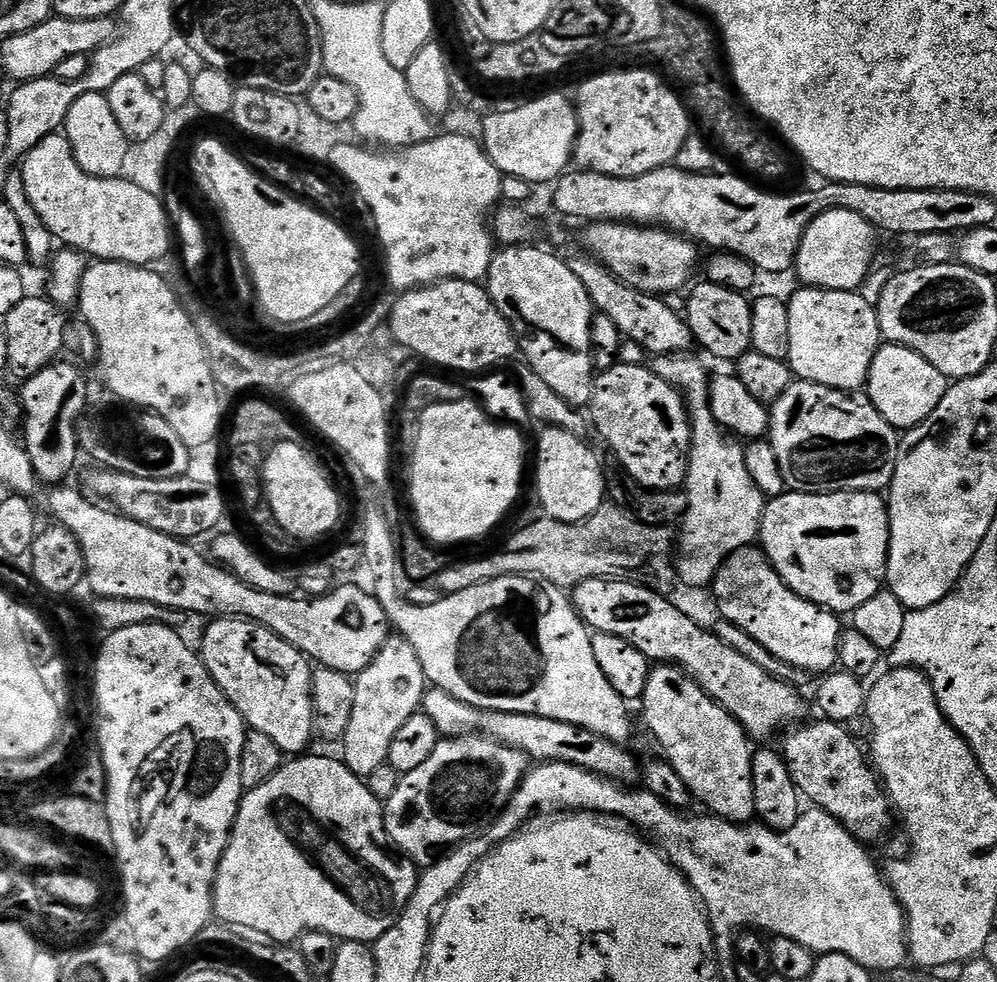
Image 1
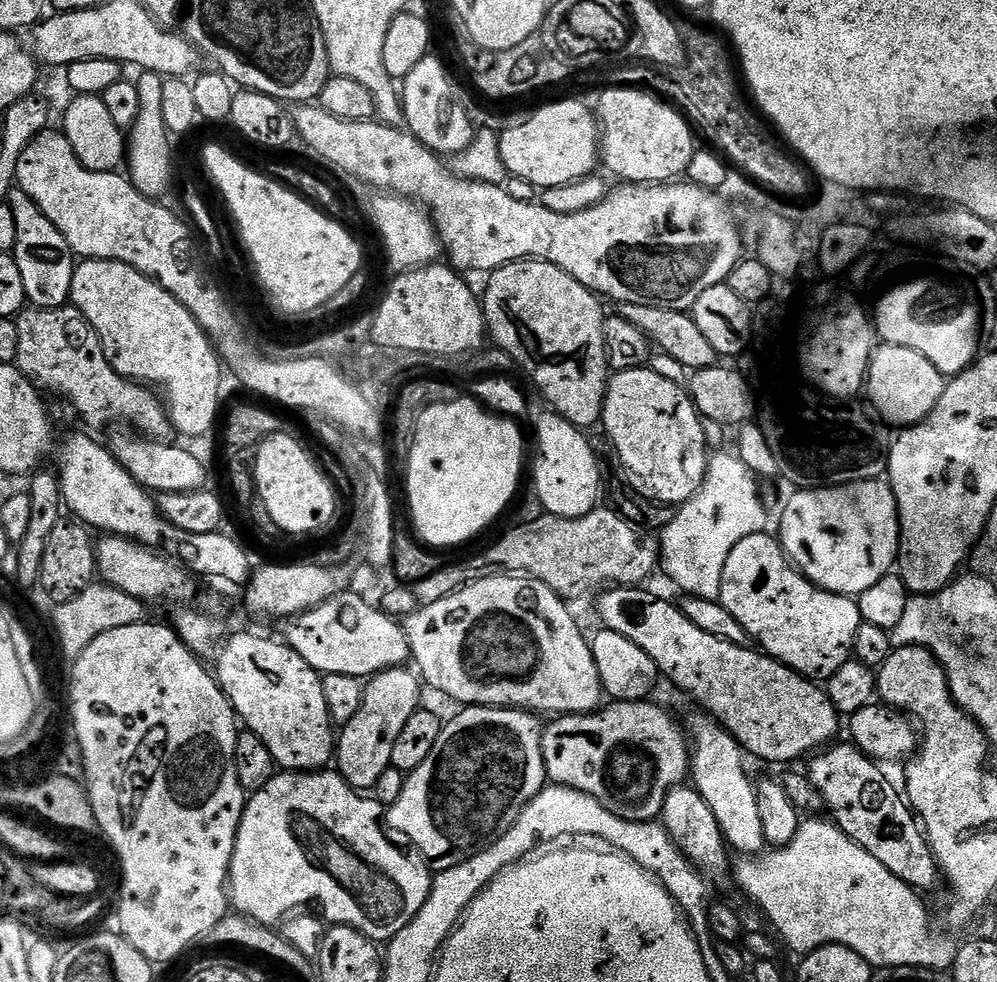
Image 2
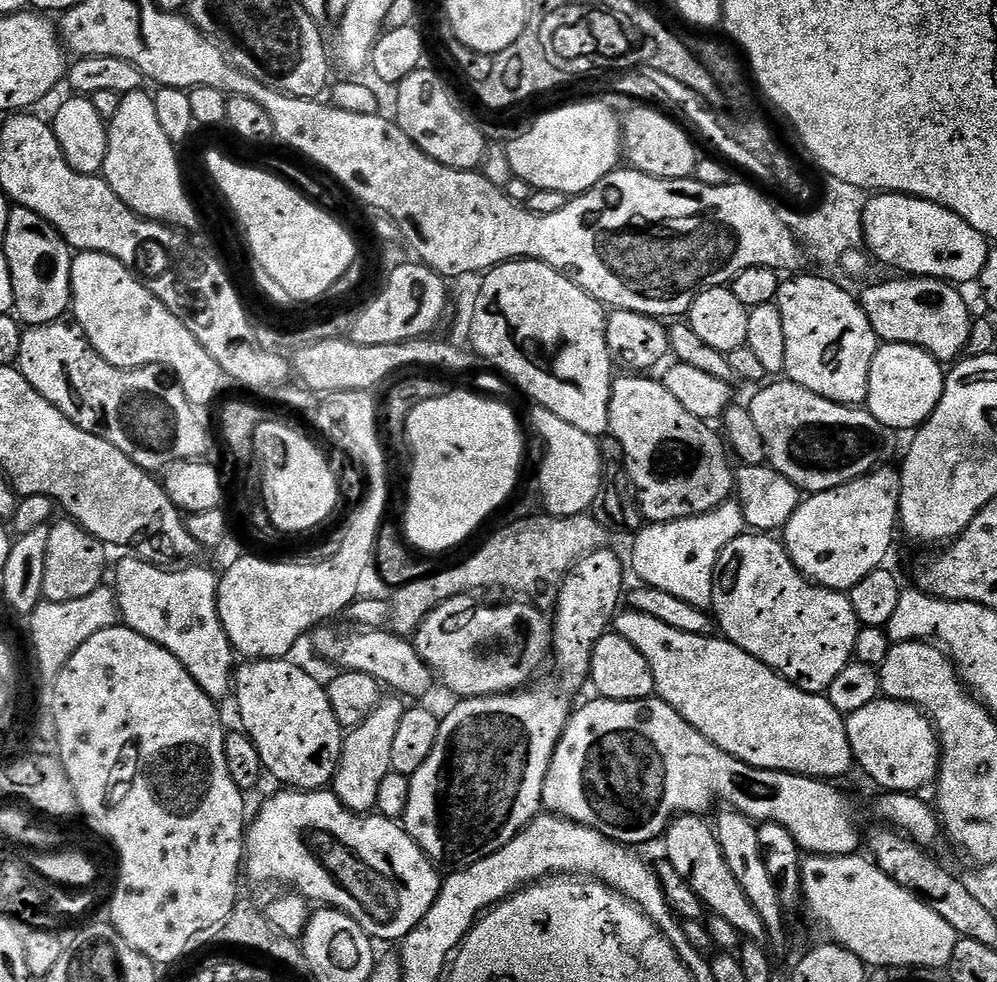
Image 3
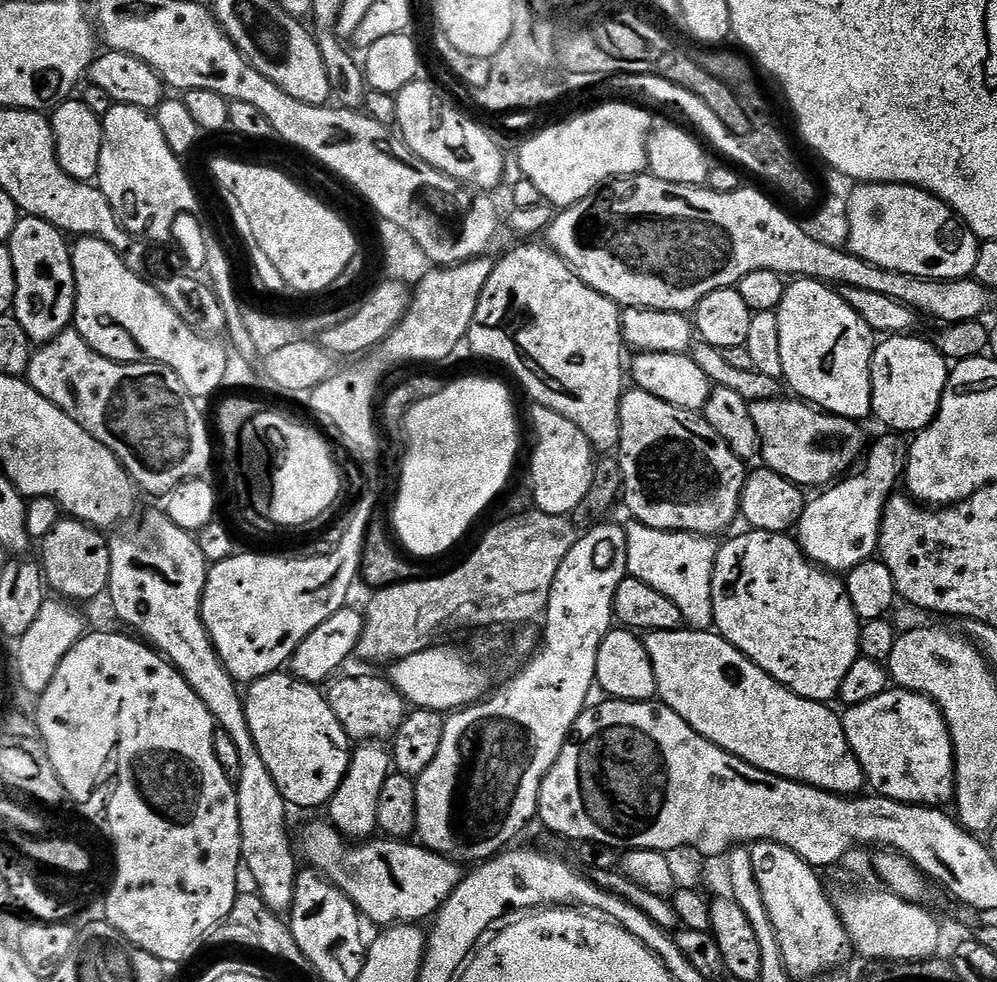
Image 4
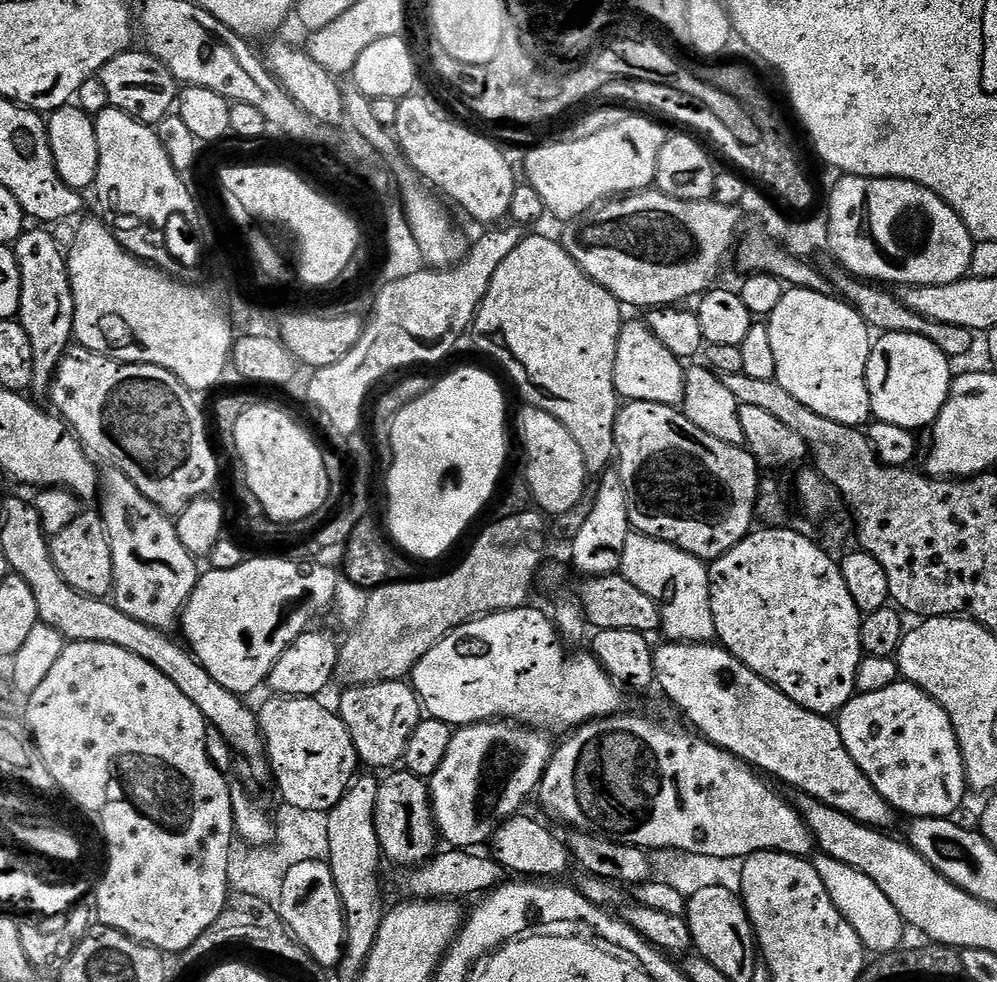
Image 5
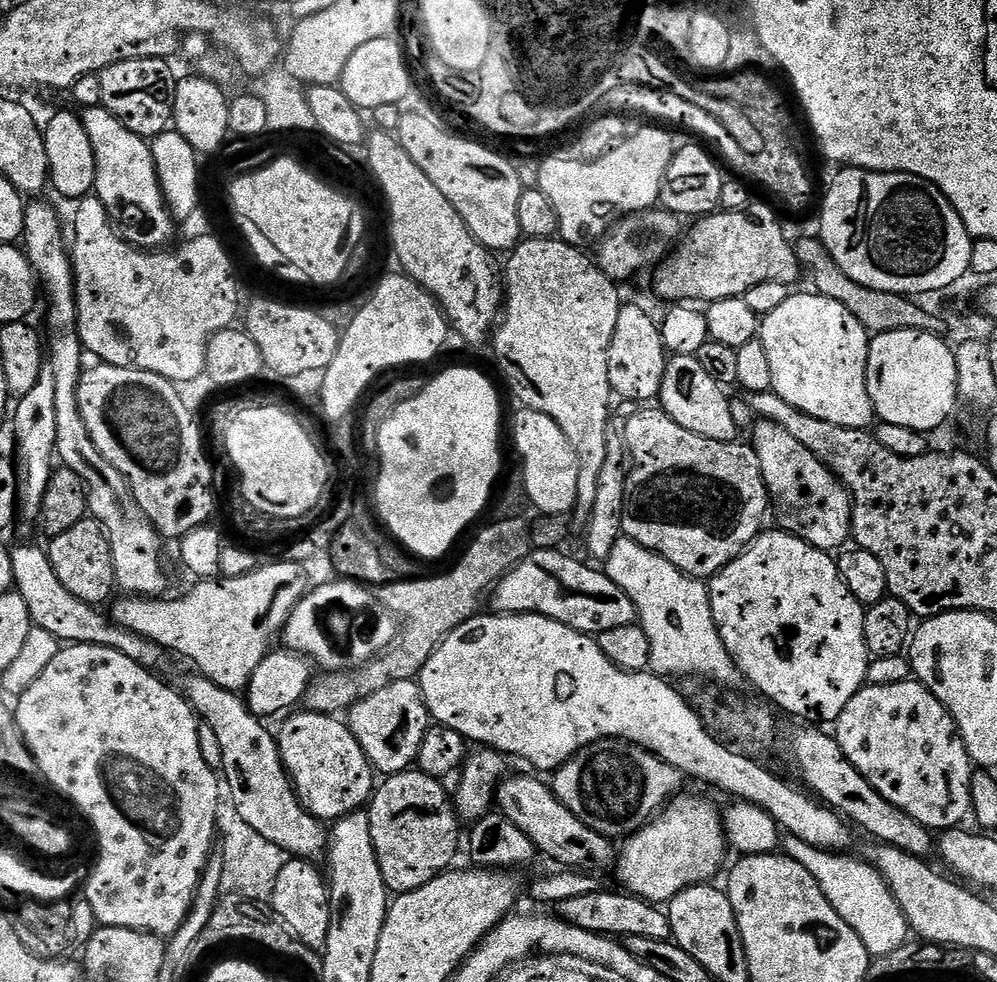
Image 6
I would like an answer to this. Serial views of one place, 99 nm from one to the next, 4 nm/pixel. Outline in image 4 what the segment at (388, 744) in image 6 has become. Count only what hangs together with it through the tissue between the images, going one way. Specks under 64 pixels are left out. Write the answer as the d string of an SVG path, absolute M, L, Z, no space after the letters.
M343 676L327 685L326 695L330 710L334 710L338 722L342 722L349 741L391 741L406 715L406 701L402 693L393 686L391 679L385 677L383 680L380 676Z

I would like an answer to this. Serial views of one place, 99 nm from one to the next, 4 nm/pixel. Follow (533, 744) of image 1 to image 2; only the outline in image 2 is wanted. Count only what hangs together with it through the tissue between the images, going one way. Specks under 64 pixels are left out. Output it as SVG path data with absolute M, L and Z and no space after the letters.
M612 702L595 712L564 714L543 729L544 771L553 785L573 788L594 798L610 814L634 823L655 821L663 810L663 800L672 788L685 783L690 772L690 744L680 728L653 702L626 704Z

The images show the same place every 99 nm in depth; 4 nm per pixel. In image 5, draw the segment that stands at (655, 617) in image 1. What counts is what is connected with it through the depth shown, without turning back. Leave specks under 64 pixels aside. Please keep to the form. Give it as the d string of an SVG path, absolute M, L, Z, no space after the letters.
M664 642L661 648L657 647L655 649L654 666L656 667L655 683L658 685L658 688L660 684L661 690L668 695L669 702L672 703L674 707L680 708L681 714L693 724L691 727L695 729L703 739L710 741L711 744L718 745L719 748L725 748L727 752L732 752L738 759L745 760L746 763L752 765L753 768L759 770L761 773L767 774L769 777L777 776L782 783L789 784L792 788L797 788L795 790L797 793L805 796L813 796L815 800L822 801L827 808L838 810L842 814L854 818L860 824L866 824L870 828L878 828L881 830L891 829L892 816L894 816L892 805L886 802L886 798L882 798L882 794L878 794L878 790L874 790L870 778L866 778L866 774L862 774L858 762L854 762L854 758L850 758L850 750L846 750L846 746L842 742L840 726L835 719L819 716L810 710L806 710L802 706L798 706L798 702L786 698L786 694L782 694L782 690L778 690L770 682L766 682L761 676L754 674L754 670L750 670L750 666L746 666L738 658L734 658L734 654L730 654L727 648L716 642L709 642L707 644Z

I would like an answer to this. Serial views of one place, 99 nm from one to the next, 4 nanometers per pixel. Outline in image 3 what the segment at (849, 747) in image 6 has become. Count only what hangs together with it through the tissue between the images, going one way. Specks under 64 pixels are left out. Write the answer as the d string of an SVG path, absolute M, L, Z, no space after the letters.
M878 698L846 716L852 759L884 792L917 793L939 775L940 748L931 720L916 705Z

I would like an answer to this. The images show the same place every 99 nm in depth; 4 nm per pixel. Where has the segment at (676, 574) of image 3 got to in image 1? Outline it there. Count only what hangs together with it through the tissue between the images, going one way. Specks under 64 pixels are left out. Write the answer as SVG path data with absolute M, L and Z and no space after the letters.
M684 354L659 357L655 361L654 370L663 380L673 384L682 393L687 401L688 419L692 425L692 450L688 454L688 479L686 481L688 509L678 528L679 556L676 562L678 580L679 583L688 584L690 587L707 588L715 581L717 570L733 552L757 543L766 497L758 490L758 486L754 486L754 478L750 478L750 470L746 470L746 458L741 441L733 438L721 428L712 413L712 407L708 401L710 372L707 372L698 361L687 360L688 358Z

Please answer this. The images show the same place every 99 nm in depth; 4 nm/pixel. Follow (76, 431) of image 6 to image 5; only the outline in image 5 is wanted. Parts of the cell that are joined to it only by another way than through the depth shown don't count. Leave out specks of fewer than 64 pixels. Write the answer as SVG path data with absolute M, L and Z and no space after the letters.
M108 466L100 472L100 486L98 489L98 511L104 520L106 534L110 542L110 554L114 558L114 578L112 579L111 599L118 610L128 614L130 618L145 623L146 626L157 628L160 632L167 633L170 628L175 629L188 603L190 594L194 590L198 579L196 572L197 557L191 556L182 546L182 538L178 538L173 517L162 511L122 470Z

